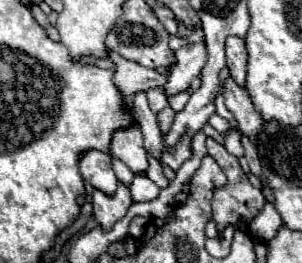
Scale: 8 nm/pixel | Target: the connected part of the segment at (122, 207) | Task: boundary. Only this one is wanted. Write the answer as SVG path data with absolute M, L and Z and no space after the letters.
M119 183L119 189L113 197L107 197L101 191L93 191L93 217L101 225L103 231L109 231L119 219L125 217L127 209L131 207L131 195L125 185Z

